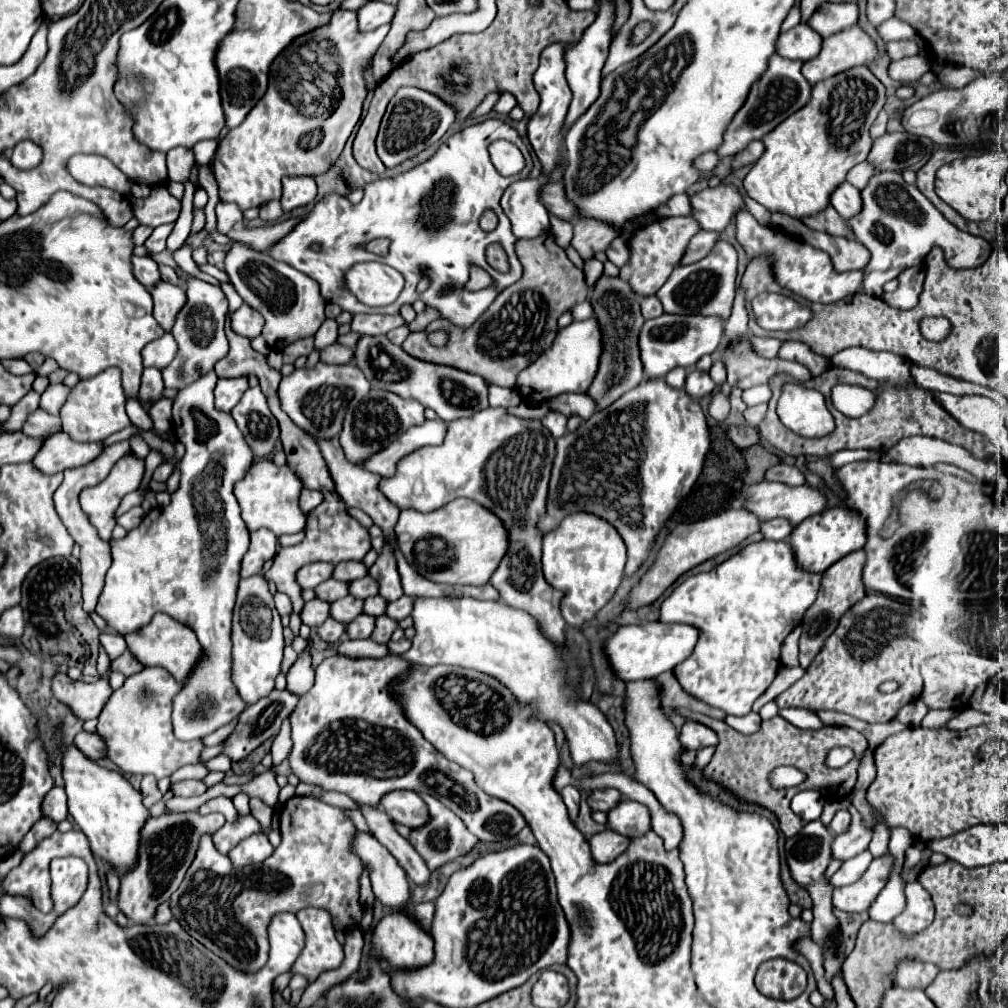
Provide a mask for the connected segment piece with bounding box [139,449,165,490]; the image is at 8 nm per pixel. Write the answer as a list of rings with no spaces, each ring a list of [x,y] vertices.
[[[152,449],[149,452],[148,456],[145,459],[145,474],[139,487],[140,490],[148,488],[148,484],[152,478],[153,472],[157,466],[163,462],[165,462],[165,458],[160,451]]]

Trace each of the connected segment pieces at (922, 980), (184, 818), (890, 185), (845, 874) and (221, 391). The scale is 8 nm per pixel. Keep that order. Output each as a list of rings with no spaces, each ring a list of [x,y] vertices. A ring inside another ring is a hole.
[[[901,958],[897,964],[895,980],[903,988],[927,988],[937,974],[939,974],[939,968],[935,964]]]
[[[197,812],[187,814],[163,814],[159,818],[149,818],[143,826],[143,840],[139,848],[139,866],[121,878],[121,890],[117,898],[119,910],[133,924],[149,924],[155,918],[157,906],[169,902],[171,894],[183,882],[187,868],[195,858],[195,850],[203,832],[213,834],[225,824],[223,814],[199,816]]]
[[[899,172],[873,174],[869,184],[861,190],[861,200],[861,212],[847,220],[853,238],[871,254],[863,268],[865,278],[859,288],[861,294],[881,296],[885,282],[897,278],[905,268],[921,264],[933,246],[939,246],[945,252],[947,264],[955,268],[975,268],[991,254],[991,244],[987,240],[951,226],[951,222],[947,222],[943,214],[923,198],[919,188],[907,184]]]
[[[869,850],[857,854],[855,858],[851,858],[851,860],[847,860],[847,862],[841,864],[841,868],[829,878],[831,880],[829,884],[833,888],[839,888],[839,886],[845,886],[845,884],[851,884],[851,882],[859,880],[861,874],[863,874],[863,870],[867,870],[872,860],[873,856]]]
[[[247,376],[217,380],[217,386],[215,386],[215,406],[219,410],[223,410],[223,412],[229,412],[239,402],[239,398],[243,396],[243,392],[247,388],[249,388]]]

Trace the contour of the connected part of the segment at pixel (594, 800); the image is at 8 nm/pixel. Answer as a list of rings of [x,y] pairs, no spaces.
[[[603,788],[603,790],[593,790],[587,796],[587,804],[591,810],[601,810],[609,812],[617,802],[621,800],[621,794],[615,788]]]

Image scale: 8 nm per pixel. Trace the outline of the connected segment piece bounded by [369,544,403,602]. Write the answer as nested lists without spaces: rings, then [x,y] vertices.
[[[385,544],[385,548],[379,554],[377,562],[371,566],[369,576],[377,580],[379,596],[383,596],[387,602],[395,602],[395,600],[399,600],[403,596],[401,578],[399,578],[399,572],[395,570],[395,558],[393,558],[391,546]]]

